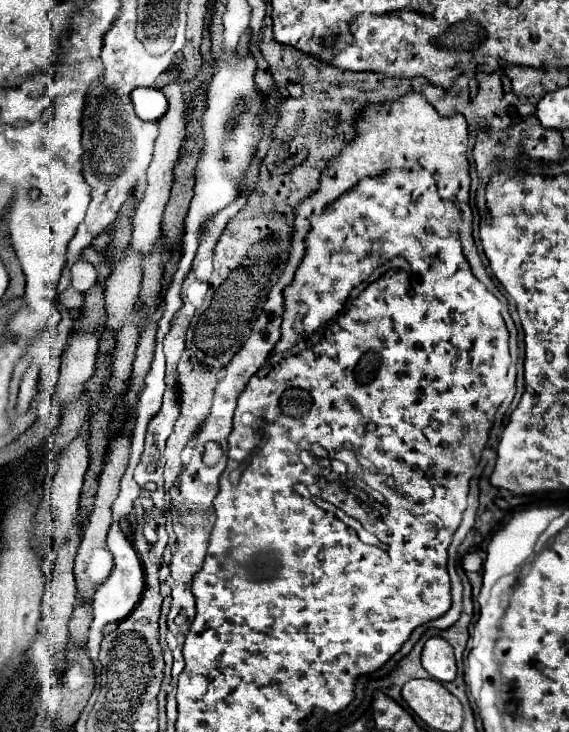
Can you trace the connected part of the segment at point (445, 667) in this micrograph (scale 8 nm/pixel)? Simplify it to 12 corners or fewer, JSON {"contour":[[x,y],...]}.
{"contour":[[442,637],[426,641],[422,665],[436,681],[456,677],[454,649]]}

